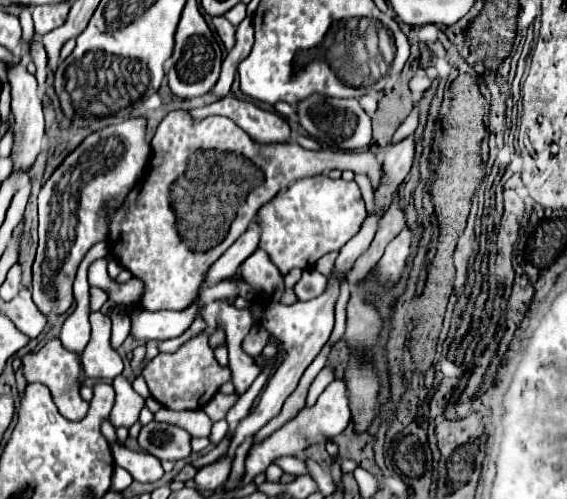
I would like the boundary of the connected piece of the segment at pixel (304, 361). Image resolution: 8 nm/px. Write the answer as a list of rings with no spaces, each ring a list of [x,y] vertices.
[[[329,279],[329,287],[323,295],[311,299],[311,301],[297,301],[293,305],[283,305],[283,303],[271,303],[265,309],[265,315],[261,319],[261,325],[273,333],[283,345],[285,345],[285,357],[281,361],[281,365],[275,367],[275,371],[271,373],[257,407],[237,425],[235,435],[231,439],[231,449],[235,449],[237,445],[243,443],[245,437],[255,435],[269,419],[273,419],[275,415],[279,415],[285,399],[295,391],[303,371],[309,367],[309,363],[317,357],[317,353],[321,351],[321,347],[327,343],[331,331],[333,331],[333,321],[335,321],[335,301],[339,297],[339,281],[337,279]]]

